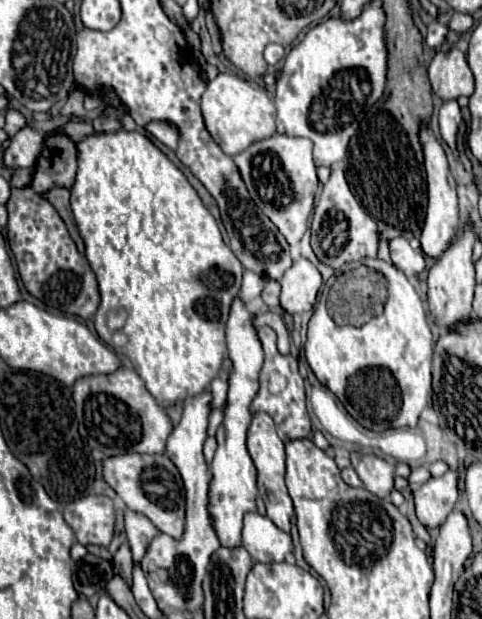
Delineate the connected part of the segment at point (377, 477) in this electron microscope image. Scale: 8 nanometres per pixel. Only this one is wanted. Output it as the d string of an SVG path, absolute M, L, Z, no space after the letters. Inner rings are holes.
M352 452L352 466L372 494L386 498L394 488L394 466L380 456Z

